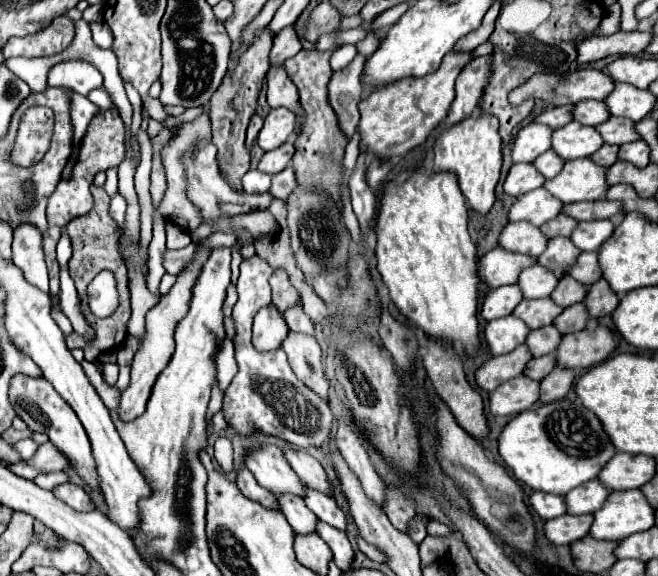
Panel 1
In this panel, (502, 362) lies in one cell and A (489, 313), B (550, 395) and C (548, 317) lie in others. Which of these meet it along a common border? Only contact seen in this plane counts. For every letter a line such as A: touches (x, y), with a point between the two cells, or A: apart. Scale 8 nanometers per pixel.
A: apart
B: apart
C: apart

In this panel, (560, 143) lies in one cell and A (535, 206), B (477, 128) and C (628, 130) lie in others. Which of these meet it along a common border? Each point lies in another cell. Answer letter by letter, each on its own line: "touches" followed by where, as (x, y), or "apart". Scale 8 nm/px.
A: apart
B: apart
C: touches (600, 135)

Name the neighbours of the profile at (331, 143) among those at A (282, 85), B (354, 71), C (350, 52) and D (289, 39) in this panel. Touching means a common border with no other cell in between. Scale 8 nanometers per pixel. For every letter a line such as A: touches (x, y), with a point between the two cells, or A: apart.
A: touches (299, 99)
B: touches (333, 109)
C: touches (329, 61)
D: touches (292, 56)

